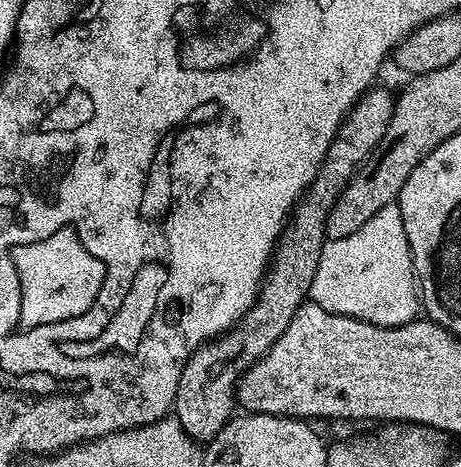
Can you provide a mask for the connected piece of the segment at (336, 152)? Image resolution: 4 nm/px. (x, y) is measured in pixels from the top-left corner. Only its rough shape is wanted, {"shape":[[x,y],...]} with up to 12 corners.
{"shape":[[367,90],[278,239],[258,298],[190,355],[172,414],[212,441],[242,374],[309,299],[328,216],[395,95]]}

